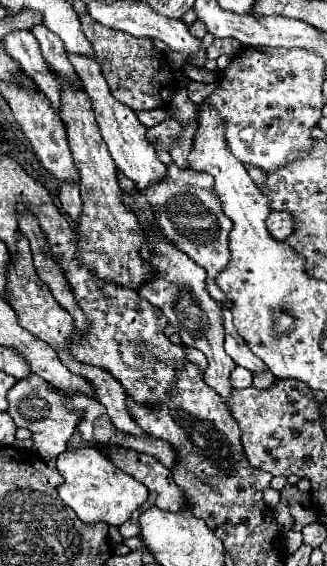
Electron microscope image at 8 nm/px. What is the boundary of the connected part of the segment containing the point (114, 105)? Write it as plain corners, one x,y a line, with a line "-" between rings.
70,56
70,60
72,60
72,66
76,68
76,74
80,76
82,84
84,84
84,92
86,92
86,94
90,96
90,100
92,100
92,108
94,108
94,112
96,112
98,128
100,128
100,132
102,132
104,142
108,144
108,150
110,150
112,160
116,162
116,166
118,166
118,168
120,168
120,170
122,170
128,178
132,178
132,180
136,182
138,190
144,190
150,182
156,182
156,180
164,178
164,176
166,176
166,166
158,160
154,146
152,146
152,144
148,144
148,138
146,138
146,126
144,126
144,124
140,124
140,120
138,120
136,112
132,112
132,108
128,108
128,106
120,104
120,102
112,96
112,92
110,92
110,88
108,88
108,84
106,84
106,80
104,80
104,76
102,76
100,66
98,66
98,64
92,64
92,60
84,60
84,56

